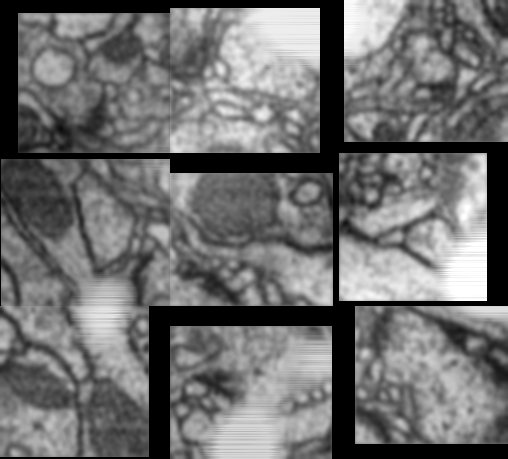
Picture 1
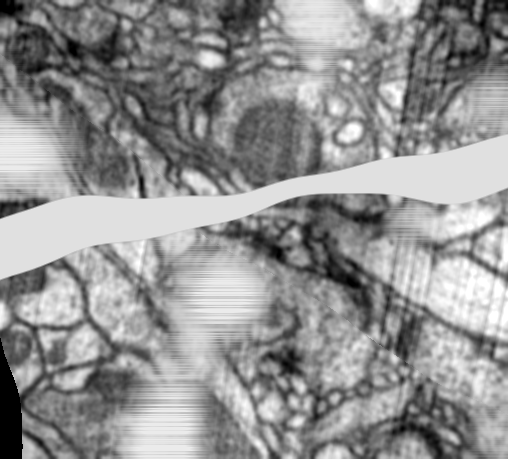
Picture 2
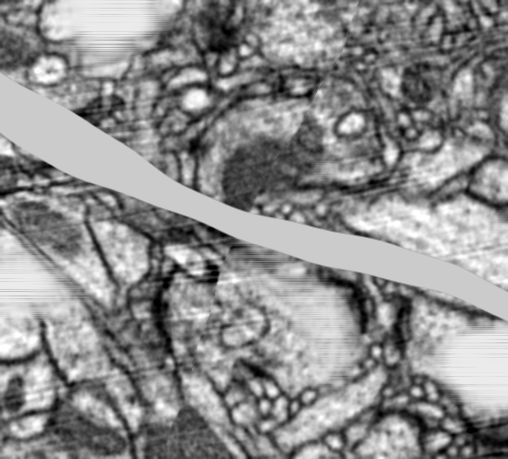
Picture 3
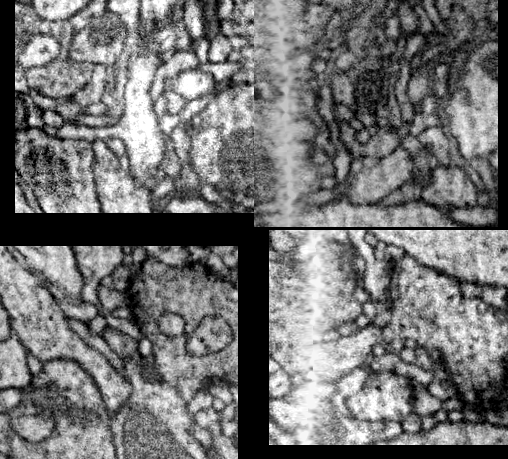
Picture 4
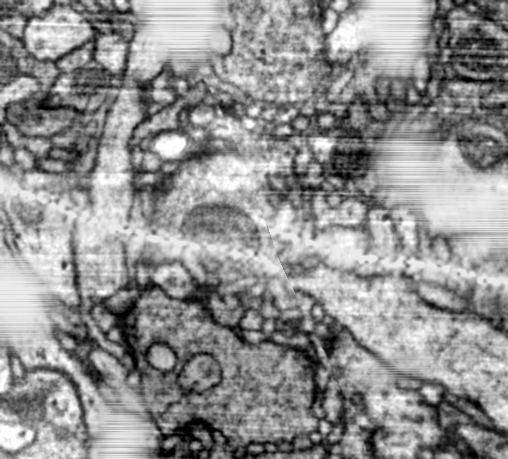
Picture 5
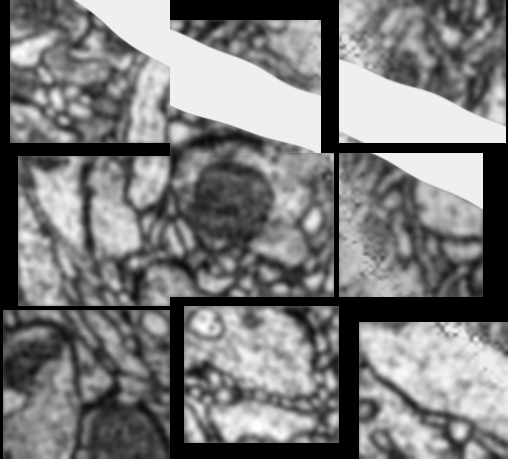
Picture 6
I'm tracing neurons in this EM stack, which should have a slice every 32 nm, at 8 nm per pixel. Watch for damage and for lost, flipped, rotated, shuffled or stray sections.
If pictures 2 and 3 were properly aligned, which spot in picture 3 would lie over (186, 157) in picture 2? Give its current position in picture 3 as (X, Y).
(167, 232)

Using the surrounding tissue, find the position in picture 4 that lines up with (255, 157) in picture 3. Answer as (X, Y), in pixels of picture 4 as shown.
(249, 137)

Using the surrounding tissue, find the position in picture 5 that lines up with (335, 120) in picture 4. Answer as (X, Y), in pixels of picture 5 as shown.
(310, 180)

